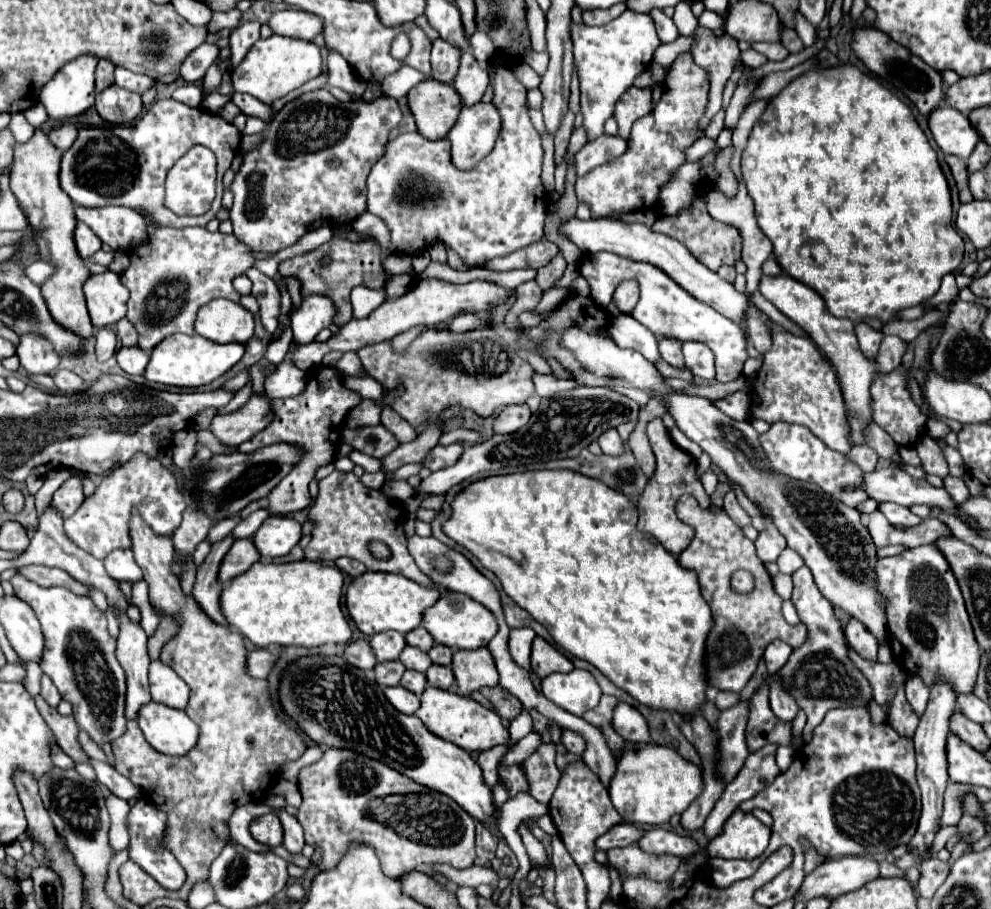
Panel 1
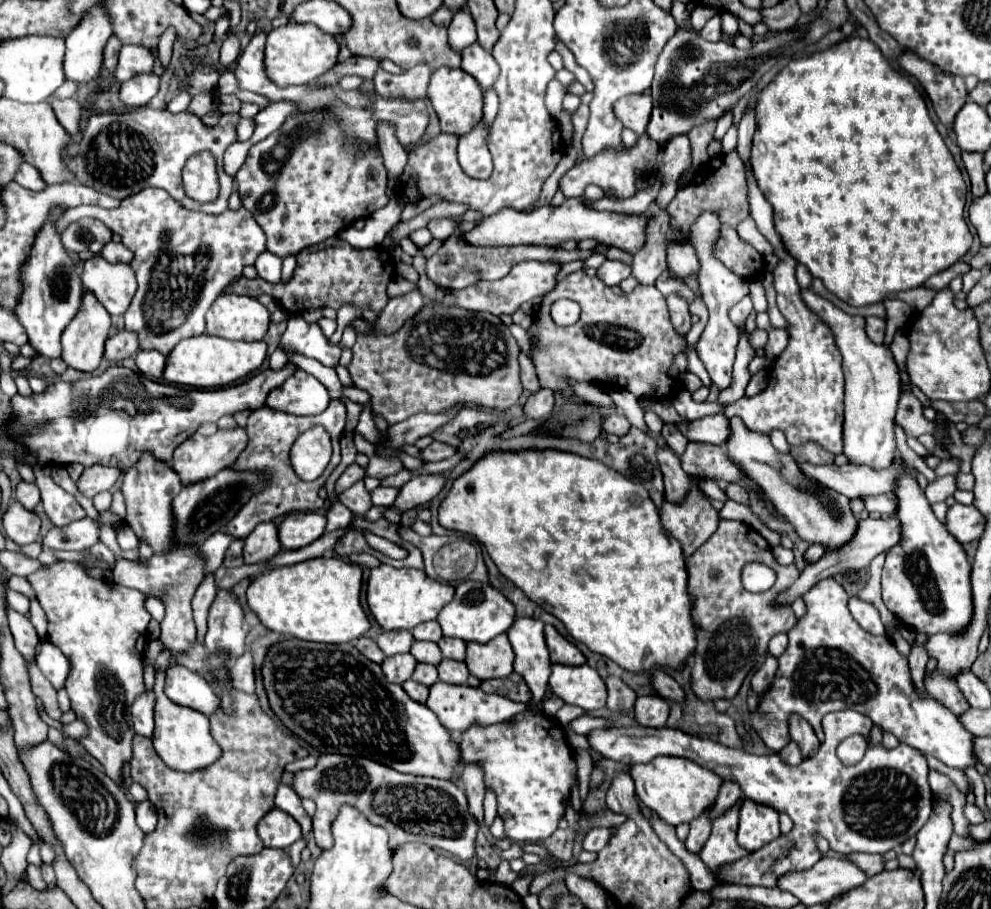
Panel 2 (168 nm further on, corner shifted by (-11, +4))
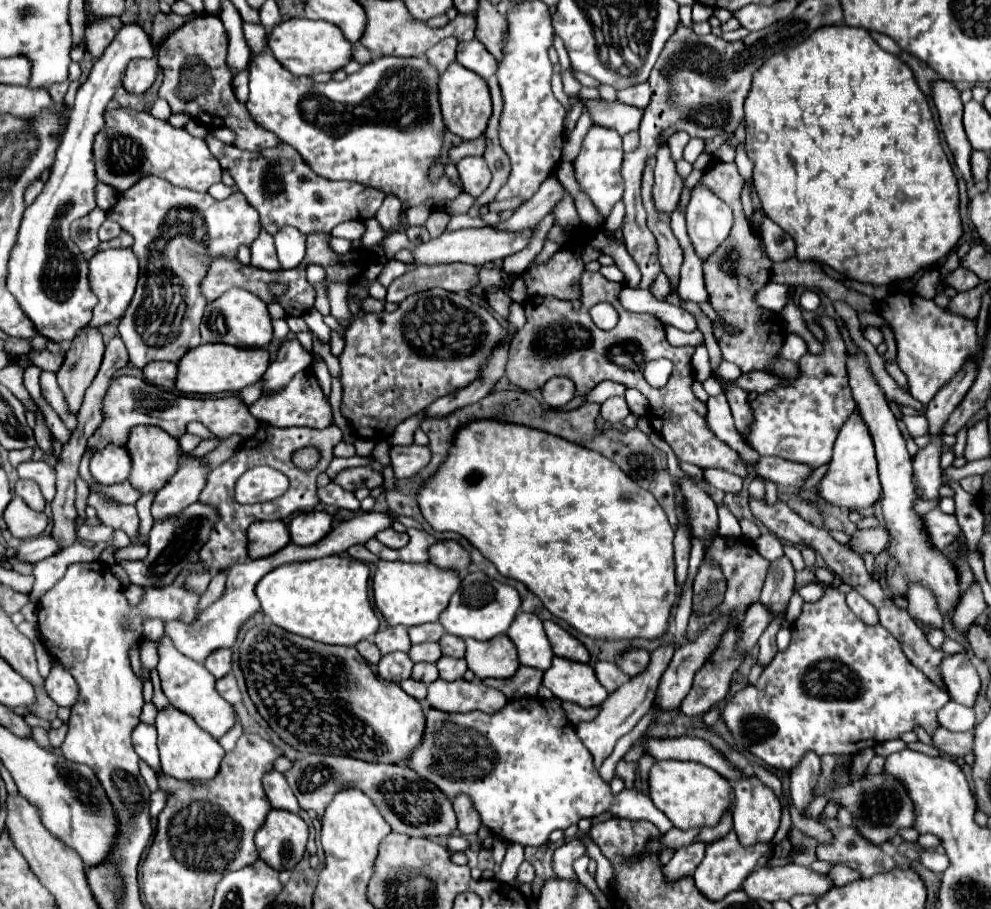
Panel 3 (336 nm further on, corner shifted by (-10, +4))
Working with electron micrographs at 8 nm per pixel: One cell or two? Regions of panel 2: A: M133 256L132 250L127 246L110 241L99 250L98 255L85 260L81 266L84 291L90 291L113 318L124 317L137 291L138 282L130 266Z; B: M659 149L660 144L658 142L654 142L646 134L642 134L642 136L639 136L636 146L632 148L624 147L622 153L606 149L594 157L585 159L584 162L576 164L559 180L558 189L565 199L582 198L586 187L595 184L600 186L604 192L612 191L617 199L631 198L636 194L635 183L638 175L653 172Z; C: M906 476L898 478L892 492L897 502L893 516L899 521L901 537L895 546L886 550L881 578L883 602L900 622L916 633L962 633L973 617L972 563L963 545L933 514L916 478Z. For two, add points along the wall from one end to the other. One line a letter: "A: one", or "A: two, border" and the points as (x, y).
A: two, border (98, 255), (111, 262), (129, 263)
B: one
C: one

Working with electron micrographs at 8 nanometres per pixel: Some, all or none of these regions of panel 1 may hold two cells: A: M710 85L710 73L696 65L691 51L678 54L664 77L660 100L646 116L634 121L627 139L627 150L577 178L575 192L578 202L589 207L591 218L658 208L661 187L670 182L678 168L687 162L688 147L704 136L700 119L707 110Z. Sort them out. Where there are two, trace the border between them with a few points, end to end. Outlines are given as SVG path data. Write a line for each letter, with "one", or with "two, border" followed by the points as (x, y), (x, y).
A: one

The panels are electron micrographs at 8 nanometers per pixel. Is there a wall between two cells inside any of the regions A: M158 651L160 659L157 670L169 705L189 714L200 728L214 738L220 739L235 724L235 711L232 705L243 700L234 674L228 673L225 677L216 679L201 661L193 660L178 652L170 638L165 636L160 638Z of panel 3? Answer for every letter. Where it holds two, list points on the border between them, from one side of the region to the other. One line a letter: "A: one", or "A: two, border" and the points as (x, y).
A: two, border (217, 679), (214, 682), (215, 688), (231, 705)

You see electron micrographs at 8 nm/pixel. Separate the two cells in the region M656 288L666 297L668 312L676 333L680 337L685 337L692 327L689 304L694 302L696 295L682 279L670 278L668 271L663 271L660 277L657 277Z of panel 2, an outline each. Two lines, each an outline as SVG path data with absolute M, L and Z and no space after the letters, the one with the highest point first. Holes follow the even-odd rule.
M663 271L660 277L657 277L656 288L659 289L659 293L663 294L664 297L676 293L680 294L680 297L683 297L684 301L689 303L694 302L693 300L696 298L696 295L686 286L682 279L670 278L668 271Z
M676 293L669 294L666 302L672 326L675 327L675 331L680 337L685 337L692 327L692 314L689 313L690 303L684 301L684 298Z

